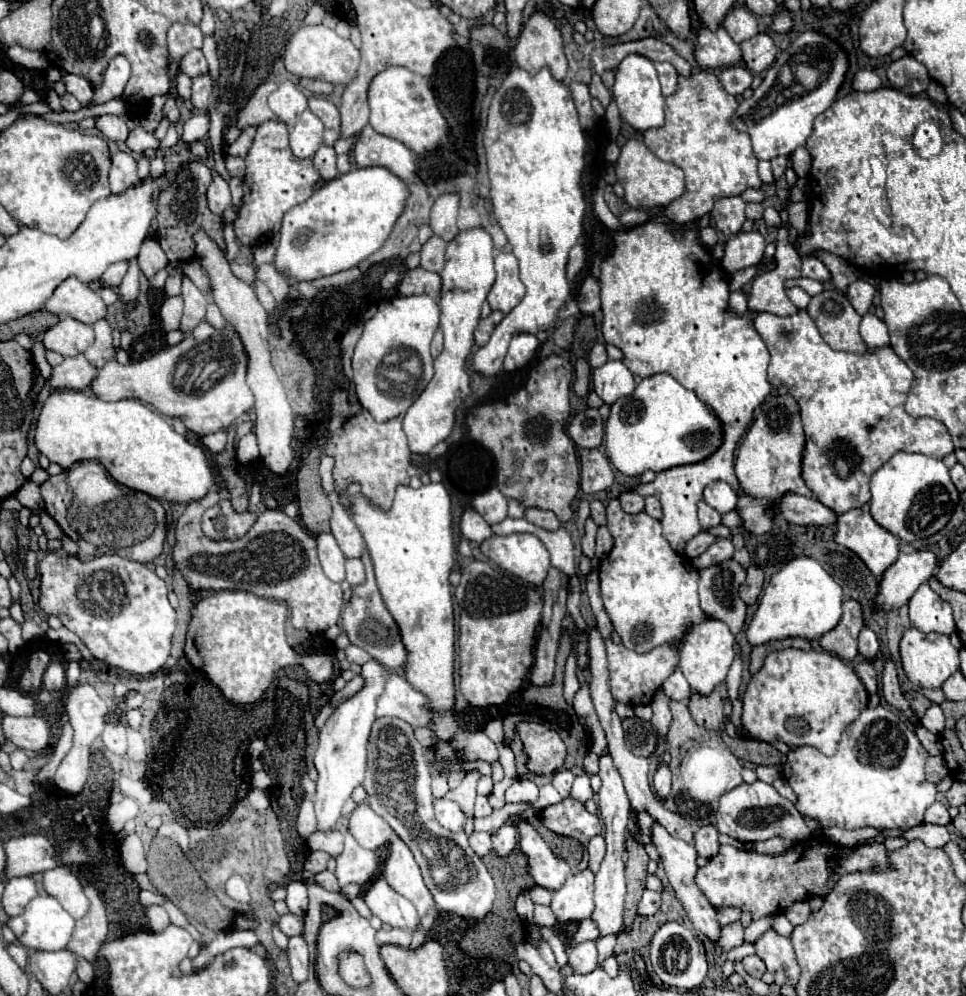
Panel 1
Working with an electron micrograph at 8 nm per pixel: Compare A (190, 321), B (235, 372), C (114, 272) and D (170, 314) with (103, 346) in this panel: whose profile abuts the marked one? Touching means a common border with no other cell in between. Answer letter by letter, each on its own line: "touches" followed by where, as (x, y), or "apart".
A: apart
B: touches (105, 363)
C: apart
D: apart

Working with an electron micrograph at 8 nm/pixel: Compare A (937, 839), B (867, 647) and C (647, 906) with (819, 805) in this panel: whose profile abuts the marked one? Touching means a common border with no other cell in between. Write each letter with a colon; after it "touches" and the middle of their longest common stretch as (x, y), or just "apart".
A: touches (913, 827)
B: apart
C: apart

